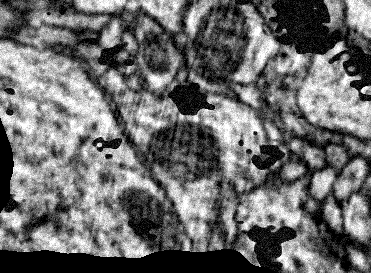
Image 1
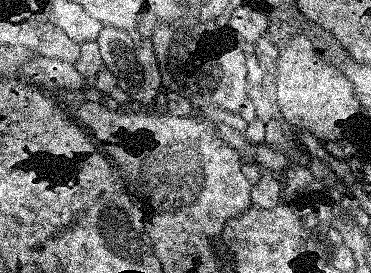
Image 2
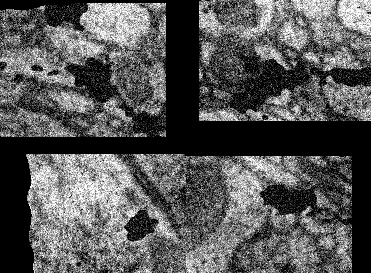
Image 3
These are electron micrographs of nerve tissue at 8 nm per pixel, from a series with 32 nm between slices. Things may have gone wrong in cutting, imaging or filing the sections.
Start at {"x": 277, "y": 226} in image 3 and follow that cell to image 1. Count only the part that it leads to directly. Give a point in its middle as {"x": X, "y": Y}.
{"x": 290, "y": 172}

